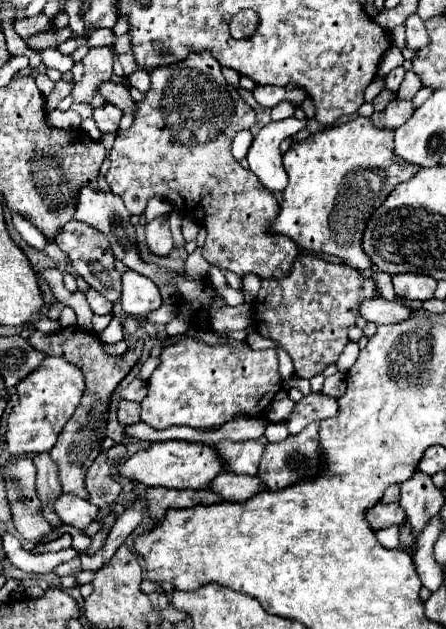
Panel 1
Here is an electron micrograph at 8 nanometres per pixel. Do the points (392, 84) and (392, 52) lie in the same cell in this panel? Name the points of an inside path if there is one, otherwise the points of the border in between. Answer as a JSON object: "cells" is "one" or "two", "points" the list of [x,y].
{"cells":"two","points":[[384,77],[387,76],[394,68],[402,66]]}

